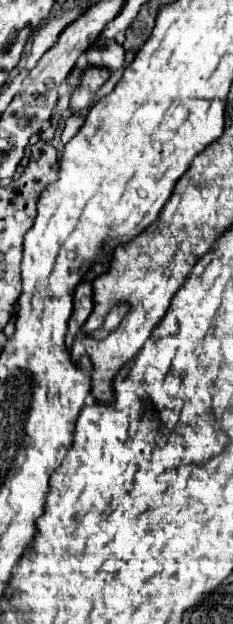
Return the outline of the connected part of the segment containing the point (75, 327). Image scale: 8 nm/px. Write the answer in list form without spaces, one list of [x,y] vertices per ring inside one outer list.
[[[83,281],[77,289],[75,289],[75,297],[73,297],[73,317],[71,317],[71,329],[67,335],[67,347],[71,347],[75,335],[79,333],[79,329],[83,327],[83,323],[87,321],[87,317],[93,311],[93,287],[89,281]]]

